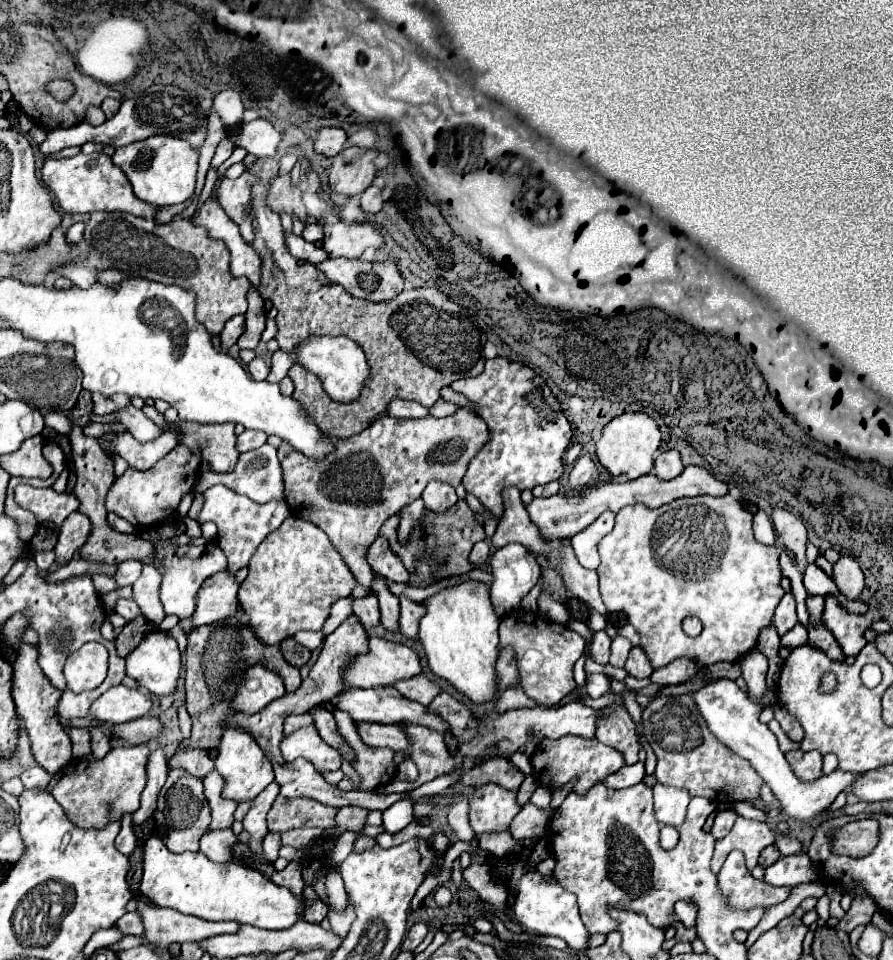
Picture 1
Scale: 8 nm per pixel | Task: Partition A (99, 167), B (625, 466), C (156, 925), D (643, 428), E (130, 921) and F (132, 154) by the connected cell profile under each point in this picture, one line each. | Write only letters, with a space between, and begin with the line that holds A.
A
B D
C
E
F

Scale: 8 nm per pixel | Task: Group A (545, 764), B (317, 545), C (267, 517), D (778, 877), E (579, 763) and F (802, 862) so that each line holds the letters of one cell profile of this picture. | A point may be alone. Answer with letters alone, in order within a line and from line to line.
A E
B
C
D F

